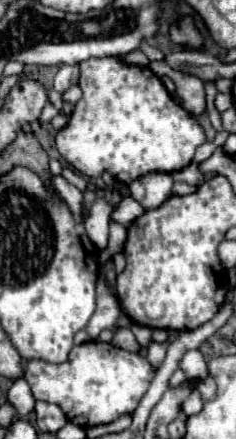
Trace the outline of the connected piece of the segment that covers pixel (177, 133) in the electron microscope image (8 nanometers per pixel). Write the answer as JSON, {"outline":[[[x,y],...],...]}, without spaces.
{"outline":[[[115,57],[87,59],[81,63],[79,85],[83,89],[83,97],[77,101],[67,127],[57,133],[55,145],[61,157],[87,177],[99,177],[103,171],[109,171],[121,183],[131,183],[145,171],[173,173],[187,167],[195,155],[195,149],[205,143],[205,133],[197,119],[193,119],[171,99],[159,77],[149,67],[127,65]]]}

